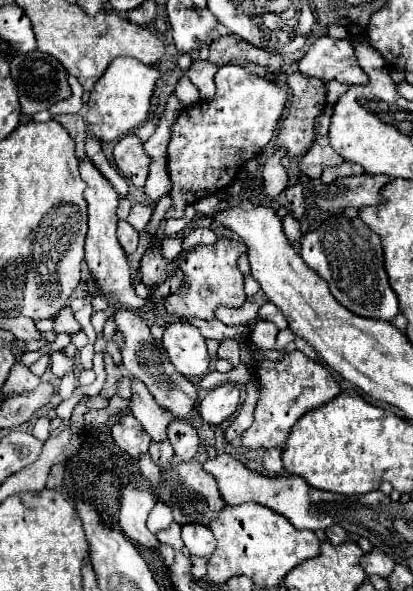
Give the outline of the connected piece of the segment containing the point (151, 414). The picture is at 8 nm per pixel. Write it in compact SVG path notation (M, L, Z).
M131 378L131 390L133 390L133 396L131 396L129 406L131 406L133 416L143 424L143 428L151 436L151 440L155 440L155 442L167 440L165 428L175 416L155 402L155 398L151 396L151 392L145 388L145 384L141 380Z

